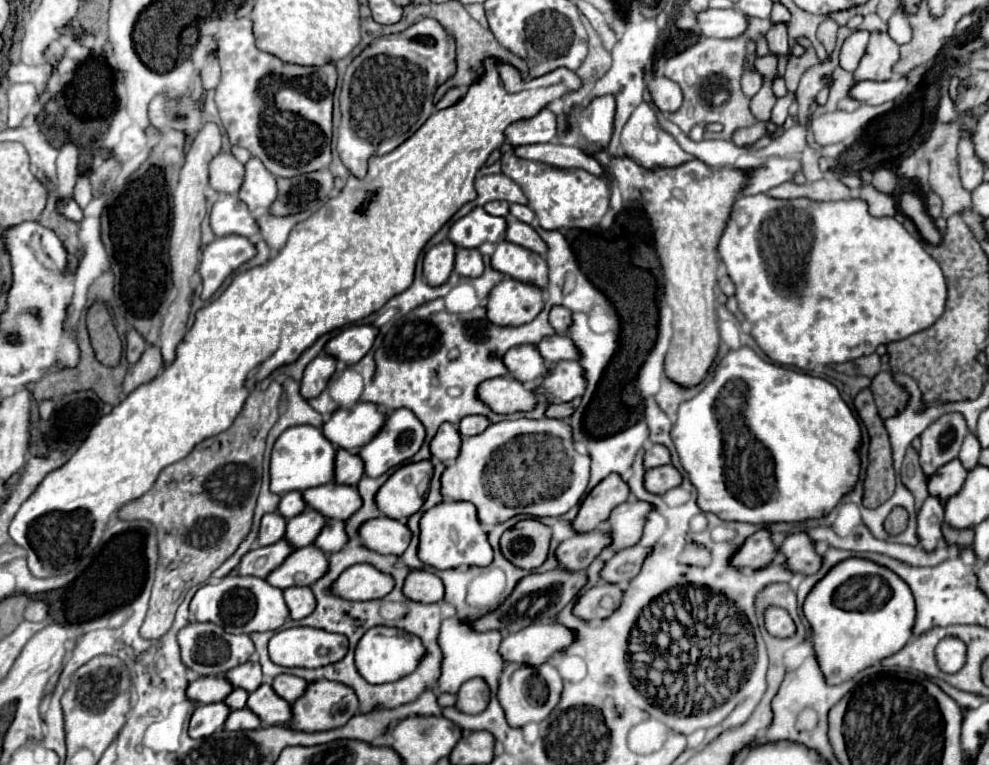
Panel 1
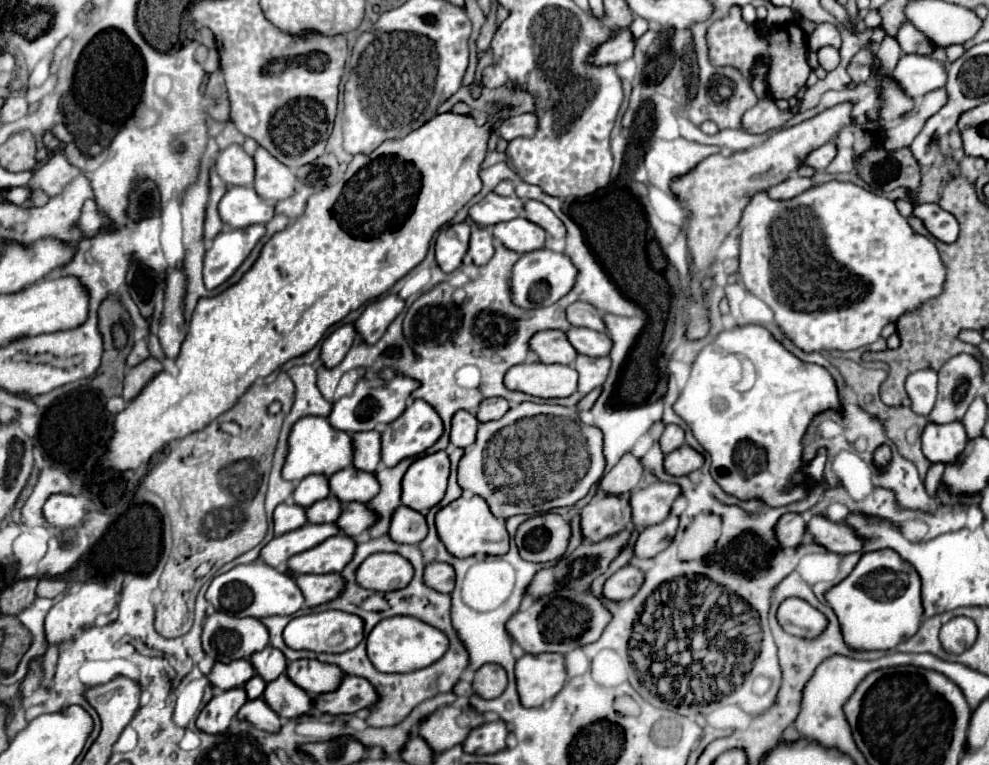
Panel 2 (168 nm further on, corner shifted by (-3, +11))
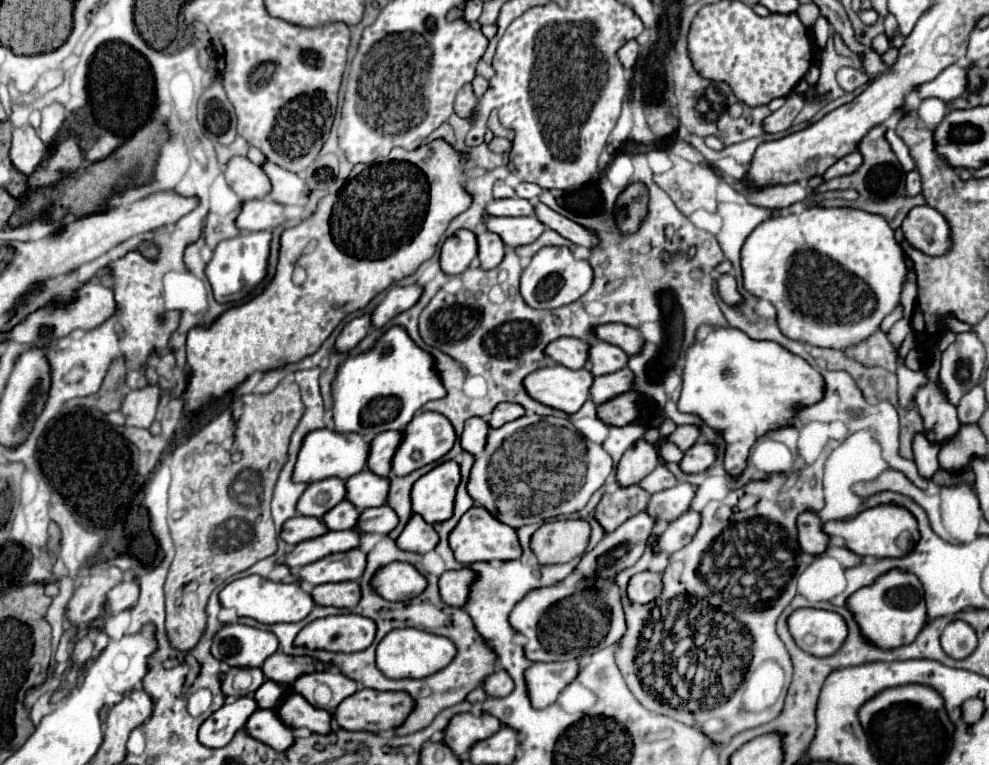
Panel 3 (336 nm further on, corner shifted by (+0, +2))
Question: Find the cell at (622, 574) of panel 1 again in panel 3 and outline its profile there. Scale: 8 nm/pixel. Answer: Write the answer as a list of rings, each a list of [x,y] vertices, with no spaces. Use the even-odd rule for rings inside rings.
[[[689,509],[679,519],[671,521],[667,531],[659,535],[659,541],[655,543],[655,551],[665,551],[665,553],[679,551],[693,539],[699,525],[701,525],[701,515],[697,511]]]

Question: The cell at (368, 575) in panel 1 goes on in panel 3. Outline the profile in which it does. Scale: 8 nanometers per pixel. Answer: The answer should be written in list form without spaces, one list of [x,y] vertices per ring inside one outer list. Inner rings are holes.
[[[395,561],[375,573],[375,591],[387,601],[409,601],[421,595],[427,579],[405,561]]]

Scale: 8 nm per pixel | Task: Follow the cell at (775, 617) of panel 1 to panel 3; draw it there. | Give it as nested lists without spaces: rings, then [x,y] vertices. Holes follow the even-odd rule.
[[[797,609],[787,623],[795,643],[815,657],[837,653],[847,639],[847,623],[835,611]]]

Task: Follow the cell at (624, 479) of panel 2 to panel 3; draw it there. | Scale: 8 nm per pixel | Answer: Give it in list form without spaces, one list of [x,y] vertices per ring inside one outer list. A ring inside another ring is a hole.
[[[639,439],[633,447],[629,447],[623,459],[617,465],[617,481],[621,485],[635,485],[647,473],[651,473],[659,465],[659,451],[657,445]]]

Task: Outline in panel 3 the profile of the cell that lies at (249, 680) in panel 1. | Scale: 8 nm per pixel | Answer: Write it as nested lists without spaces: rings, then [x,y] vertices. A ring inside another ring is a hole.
[[[281,651],[273,653],[271,657],[267,657],[267,661],[263,663],[263,673],[267,679],[271,681],[279,681],[285,685],[291,685],[295,679],[299,679],[305,673],[315,673],[315,671],[329,671],[333,665],[329,663],[321,663],[313,657],[291,657],[285,655]]]

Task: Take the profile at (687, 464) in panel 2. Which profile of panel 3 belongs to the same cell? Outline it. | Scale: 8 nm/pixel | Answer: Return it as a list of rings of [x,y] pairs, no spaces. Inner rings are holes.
[[[695,443],[679,463],[685,473],[701,473],[717,459],[717,447],[711,443]]]

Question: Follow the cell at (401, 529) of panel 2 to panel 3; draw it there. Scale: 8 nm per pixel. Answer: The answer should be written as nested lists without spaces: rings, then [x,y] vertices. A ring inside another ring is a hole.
[[[413,515],[397,539],[397,545],[403,551],[413,551],[421,555],[435,549],[437,543],[439,543],[437,531],[433,529],[433,525],[427,525],[421,515]]]

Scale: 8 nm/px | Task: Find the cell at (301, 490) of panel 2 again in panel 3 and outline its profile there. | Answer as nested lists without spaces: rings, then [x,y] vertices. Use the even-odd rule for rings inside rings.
[[[339,477],[321,479],[307,487],[303,497],[299,499],[297,511],[299,511],[299,515],[323,517],[337,503],[341,503],[345,499],[345,495],[347,495],[347,489],[345,489],[343,479],[339,479]]]

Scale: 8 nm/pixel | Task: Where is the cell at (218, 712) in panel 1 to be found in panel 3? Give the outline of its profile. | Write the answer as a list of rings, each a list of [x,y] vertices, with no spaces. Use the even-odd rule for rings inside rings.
[[[247,695],[235,699],[233,703],[225,703],[201,725],[199,741],[211,749],[225,747],[233,739],[237,729],[241,729],[247,723],[247,719],[253,715],[257,707],[257,701]]]

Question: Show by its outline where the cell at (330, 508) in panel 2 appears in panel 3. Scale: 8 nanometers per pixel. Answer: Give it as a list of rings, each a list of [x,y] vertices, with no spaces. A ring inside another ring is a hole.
[[[343,499],[337,507],[333,507],[333,509],[323,517],[323,521],[325,521],[327,529],[331,529],[331,531],[353,529],[353,527],[357,525],[357,521],[359,521],[359,511],[357,511],[357,507],[355,507],[351,501]]]

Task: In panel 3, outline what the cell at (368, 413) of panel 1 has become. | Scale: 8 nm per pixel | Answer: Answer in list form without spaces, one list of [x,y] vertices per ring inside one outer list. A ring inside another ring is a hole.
[[[401,325],[389,327],[373,349],[349,355],[339,367],[331,385],[333,395],[333,421],[337,433],[359,433],[367,439],[389,431],[403,429],[409,425],[413,415],[431,399],[441,399],[447,395],[441,375],[437,371],[435,357],[415,345],[407,329]],[[391,345],[393,351],[381,357],[381,349]]]

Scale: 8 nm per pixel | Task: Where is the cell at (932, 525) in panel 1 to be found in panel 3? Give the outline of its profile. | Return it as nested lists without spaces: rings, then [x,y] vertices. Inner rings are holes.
[[[925,431],[915,433],[915,437],[913,437],[913,459],[917,463],[919,473],[923,473],[923,477],[927,477],[927,479],[931,479],[933,473],[939,469],[937,453],[939,453],[939,443],[929,441]]]

